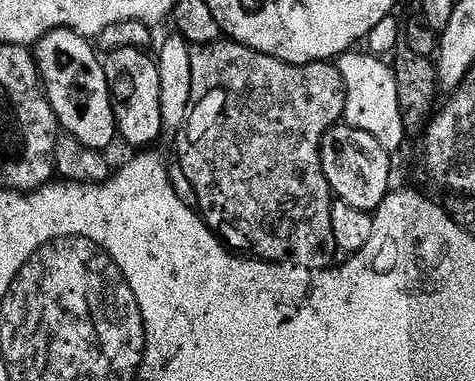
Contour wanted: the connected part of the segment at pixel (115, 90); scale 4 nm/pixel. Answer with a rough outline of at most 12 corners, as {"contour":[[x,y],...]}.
{"contour":[[152,55],[103,60],[120,139],[141,150],[163,133]]}

